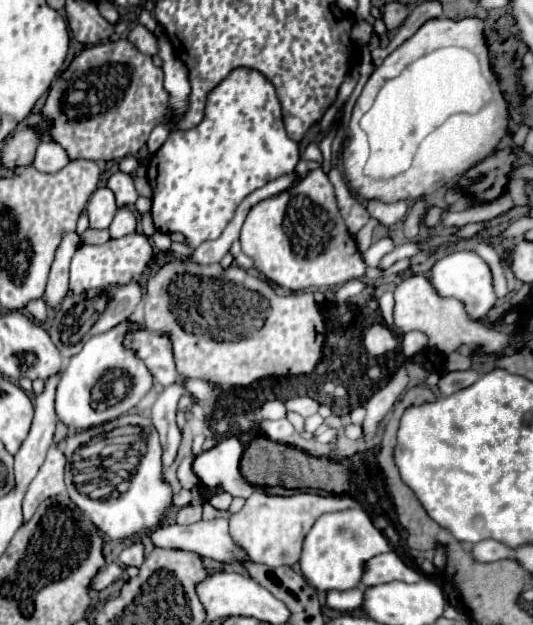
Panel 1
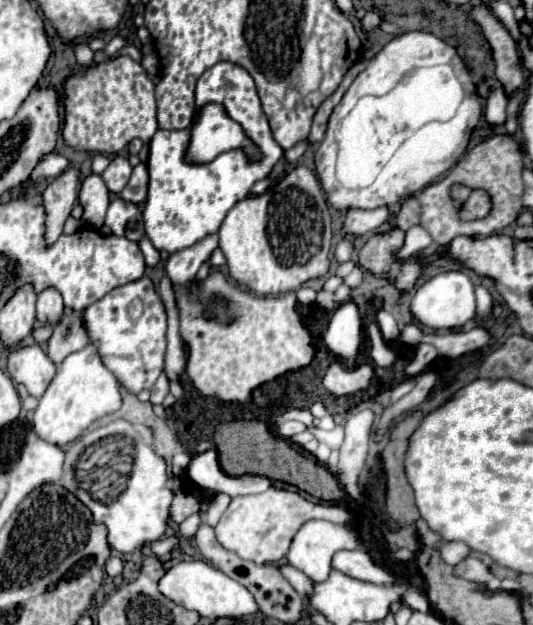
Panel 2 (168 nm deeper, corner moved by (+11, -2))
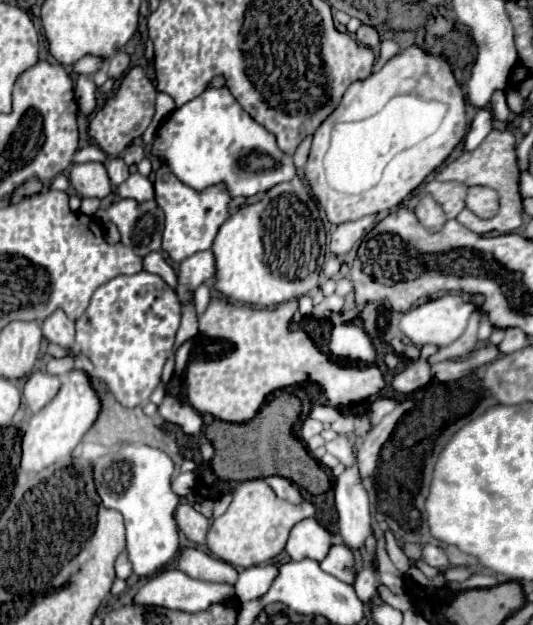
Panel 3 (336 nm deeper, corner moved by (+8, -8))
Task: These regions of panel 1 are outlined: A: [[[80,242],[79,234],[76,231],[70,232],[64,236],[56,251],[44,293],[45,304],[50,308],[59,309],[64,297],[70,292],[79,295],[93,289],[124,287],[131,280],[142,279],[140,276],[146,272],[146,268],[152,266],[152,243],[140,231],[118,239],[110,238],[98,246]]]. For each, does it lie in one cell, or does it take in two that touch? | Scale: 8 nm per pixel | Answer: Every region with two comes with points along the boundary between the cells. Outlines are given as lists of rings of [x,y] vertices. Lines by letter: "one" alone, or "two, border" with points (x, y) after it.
A: two, border (80, 243), (69, 261), (68, 289), (70, 291)

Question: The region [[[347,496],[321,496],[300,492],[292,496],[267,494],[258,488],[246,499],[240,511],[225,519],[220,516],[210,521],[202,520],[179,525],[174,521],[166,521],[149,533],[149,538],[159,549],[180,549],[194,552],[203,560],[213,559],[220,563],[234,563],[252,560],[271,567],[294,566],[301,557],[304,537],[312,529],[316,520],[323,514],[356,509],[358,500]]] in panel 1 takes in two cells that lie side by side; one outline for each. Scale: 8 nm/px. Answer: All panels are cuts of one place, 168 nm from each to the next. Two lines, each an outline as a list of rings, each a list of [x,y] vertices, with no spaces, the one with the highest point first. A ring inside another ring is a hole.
[[[258,488],[246,499],[240,511],[229,519],[229,533],[234,543],[242,548],[249,560],[271,567],[294,566],[301,557],[304,537],[312,529],[316,520],[323,514],[356,509],[358,500],[347,496],[321,496],[300,492],[292,496],[267,494],[263,488]]]
[[[220,516],[217,519],[210,521],[202,520],[189,524],[179,525],[174,521],[166,521],[155,530],[149,533],[149,538],[155,547],[159,549],[180,549],[190,552],[194,552],[203,560],[213,559],[220,563],[234,563],[249,560],[248,554],[234,543],[229,533],[229,520],[224,516]]]

